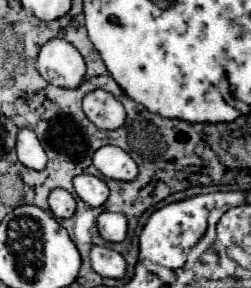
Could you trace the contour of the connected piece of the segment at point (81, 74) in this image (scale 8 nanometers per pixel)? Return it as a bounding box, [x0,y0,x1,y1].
[37,39,85,89]

